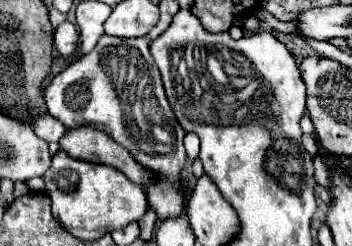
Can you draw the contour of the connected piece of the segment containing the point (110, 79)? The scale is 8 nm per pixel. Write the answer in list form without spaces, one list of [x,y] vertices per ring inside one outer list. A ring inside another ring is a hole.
[[[102,35],[96,47],[76,59],[72,65],[68,65],[62,73],[58,73],[52,83],[44,91],[44,101],[48,107],[48,113],[58,119],[66,129],[76,129],[82,125],[90,125],[94,129],[106,131],[116,143],[124,145],[136,161],[142,161],[142,165],[148,165],[148,169],[158,175],[158,179],[152,185],[148,185],[145,193],[152,209],[158,213],[160,219],[168,219],[174,215],[184,213],[184,193],[180,193],[180,171],[186,163],[186,151],[184,151],[184,135],[186,131],[176,121],[176,115],[170,109],[170,103],[166,99],[160,71],[152,59],[150,47],[146,39],[122,39],[112,35]]]

